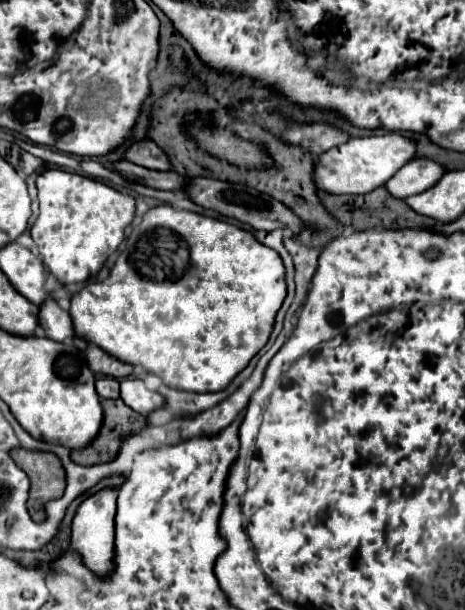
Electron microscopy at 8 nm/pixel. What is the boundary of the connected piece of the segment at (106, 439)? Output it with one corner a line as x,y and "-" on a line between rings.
103,399
101,405
103,405
103,423
97,437
91,441
91,445
71,451
71,459
79,465
111,461
117,455
121,439
129,433
139,431
147,423
143,415
131,411
131,407
127,407
121,399
117,401

